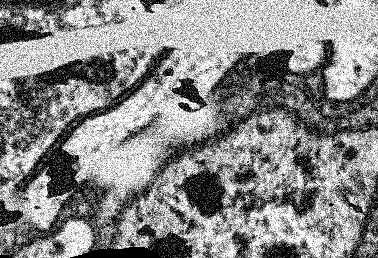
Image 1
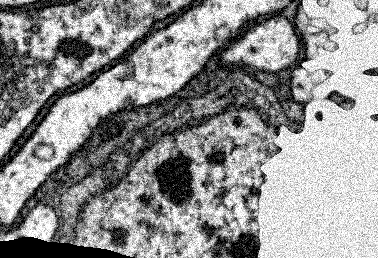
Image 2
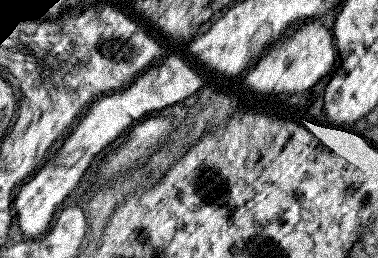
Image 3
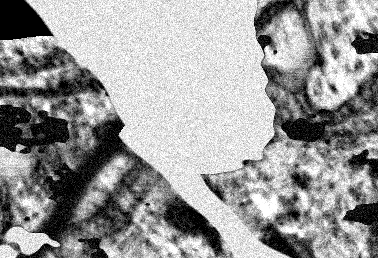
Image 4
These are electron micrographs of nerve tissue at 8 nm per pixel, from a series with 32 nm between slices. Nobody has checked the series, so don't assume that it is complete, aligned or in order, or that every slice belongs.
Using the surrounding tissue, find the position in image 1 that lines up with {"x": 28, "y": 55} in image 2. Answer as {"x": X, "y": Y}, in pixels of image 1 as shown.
{"x": 49, "y": 90}

